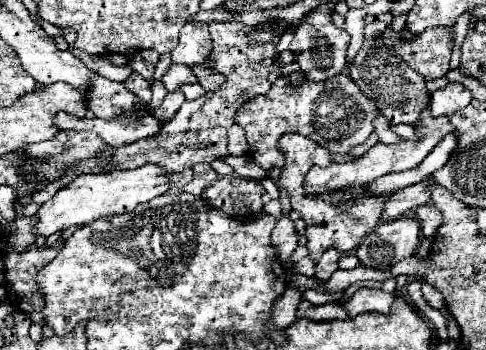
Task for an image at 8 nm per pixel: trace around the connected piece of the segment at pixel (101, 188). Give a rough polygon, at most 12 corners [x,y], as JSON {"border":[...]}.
{"border":[[146,164],[82,174],[42,204],[50,236],[134,210],[192,180]]}

